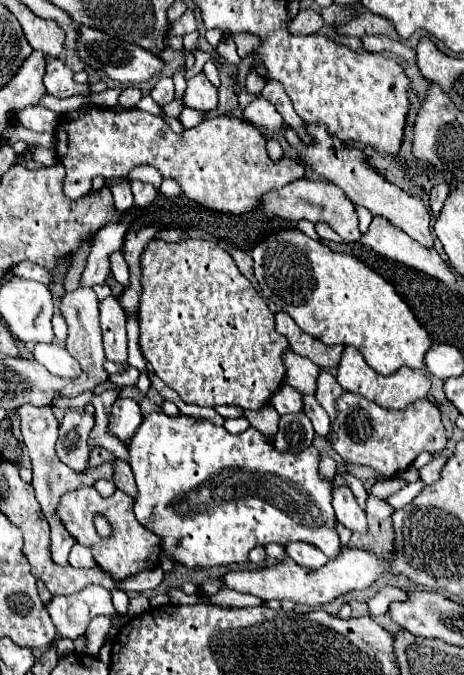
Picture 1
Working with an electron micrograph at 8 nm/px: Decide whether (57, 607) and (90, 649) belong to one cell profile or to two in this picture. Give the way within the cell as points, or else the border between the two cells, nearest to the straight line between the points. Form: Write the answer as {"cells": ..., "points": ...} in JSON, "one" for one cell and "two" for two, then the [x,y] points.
{"cells":"two","points":[[84,636],[87,627],[89,627],[94,618],[100,616],[115,618]]}

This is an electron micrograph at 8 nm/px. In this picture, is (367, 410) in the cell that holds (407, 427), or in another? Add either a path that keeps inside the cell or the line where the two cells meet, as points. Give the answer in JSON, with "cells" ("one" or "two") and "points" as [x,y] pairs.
{"cells":"one","points":[[387,423]]}

